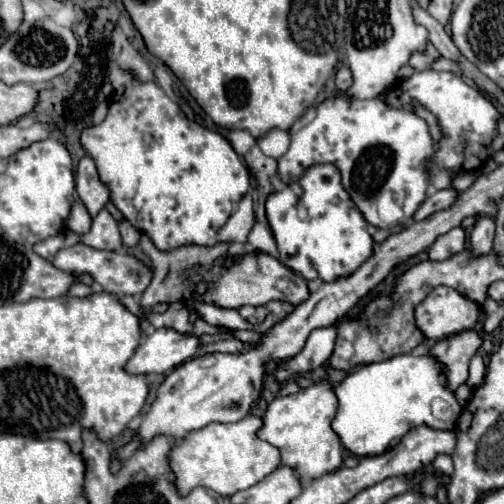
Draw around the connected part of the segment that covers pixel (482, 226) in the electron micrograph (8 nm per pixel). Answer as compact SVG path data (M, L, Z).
M486 216L478 218L470 234L470 252L474 256L486 256L488 252L492 252L492 240L494 240L494 220Z

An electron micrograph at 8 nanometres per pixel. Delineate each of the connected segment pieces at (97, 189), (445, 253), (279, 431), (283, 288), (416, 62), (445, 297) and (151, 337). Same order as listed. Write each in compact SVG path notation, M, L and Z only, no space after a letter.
M84 156L78 162L78 168L76 168L76 192L78 192L78 198L82 200L82 204L86 206L88 214L92 218L104 208L104 204L110 198L108 188L100 182L96 166L94 166L92 158L88 158L88 156Z
M452 228L444 236L438 236L428 248L430 260L448 260L448 256L460 254L466 248L466 234L462 228Z
M316 382L298 394L274 398L262 416L262 428L258 430L258 436L280 450L282 466L288 464L290 468L296 468L304 484L320 478L322 474L338 470L342 464L342 444L330 426L336 416L336 406L338 400L332 392L332 384Z
M252 252L240 256L230 270L222 270L216 284L210 284L210 290L204 296L196 296L202 302L214 302L222 308L240 308L240 306L264 306L272 300L300 304L310 296L308 282L292 272L288 266L284 266L280 260L276 260L270 254L264 252Z
M428 44L428 48L424 52L412 52L408 66L412 66L416 72L422 72L422 70L428 70L432 66L432 62L438 58L440 58L440 52L432 44Z
M448 286L434 288L414 310L416 326L432 340L472 328L480 320L480 314L480 306Z
M160 328L142 338L134 356L126 364L128 374L166 374L196 354L198 338L194 334L178 334Z

